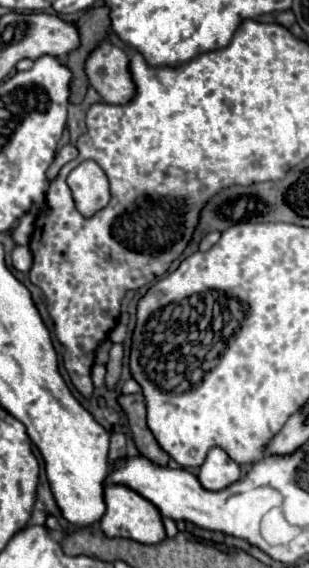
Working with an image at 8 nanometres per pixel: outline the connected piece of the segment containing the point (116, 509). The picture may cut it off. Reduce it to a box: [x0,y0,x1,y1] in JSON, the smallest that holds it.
[101,484,165,544]

